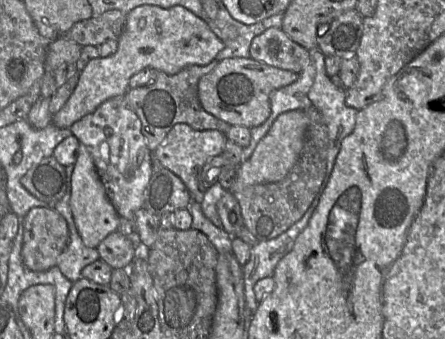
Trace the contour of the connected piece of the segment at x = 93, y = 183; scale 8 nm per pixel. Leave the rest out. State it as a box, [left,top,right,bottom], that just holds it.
[70,143,120,248]

